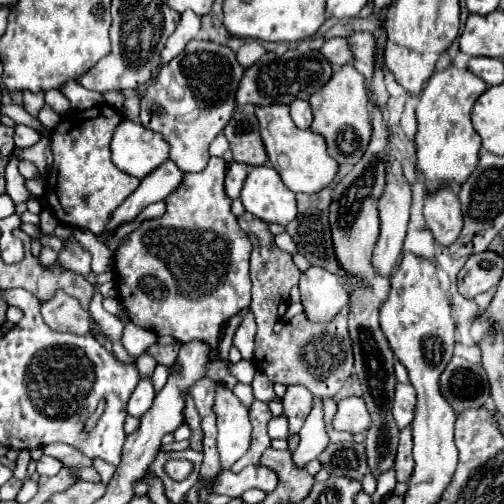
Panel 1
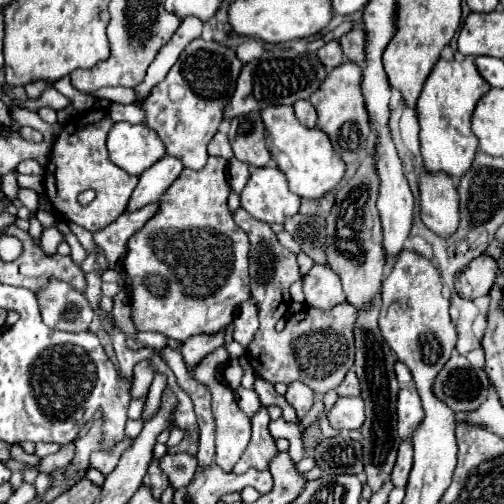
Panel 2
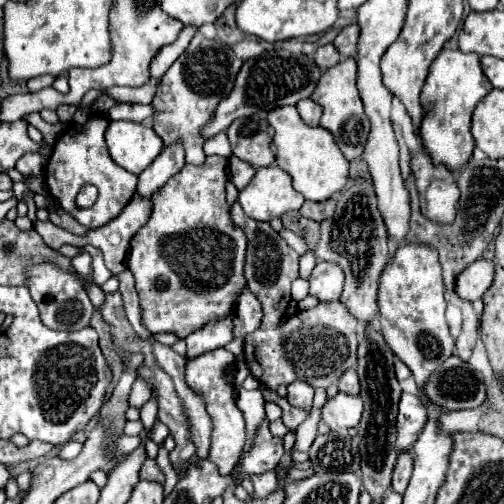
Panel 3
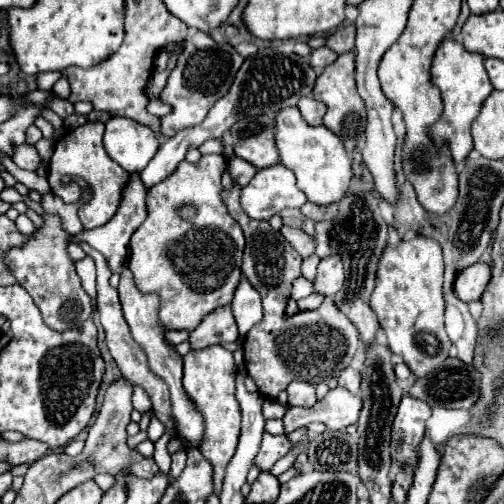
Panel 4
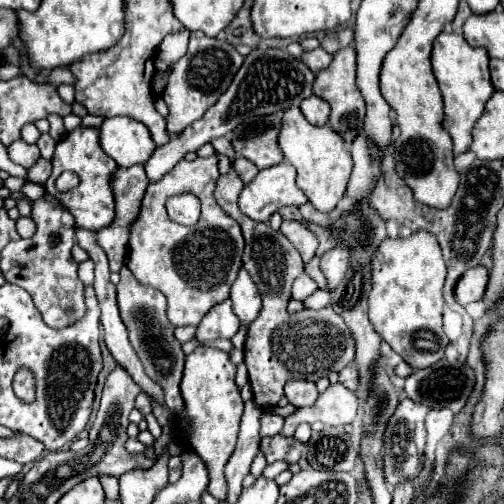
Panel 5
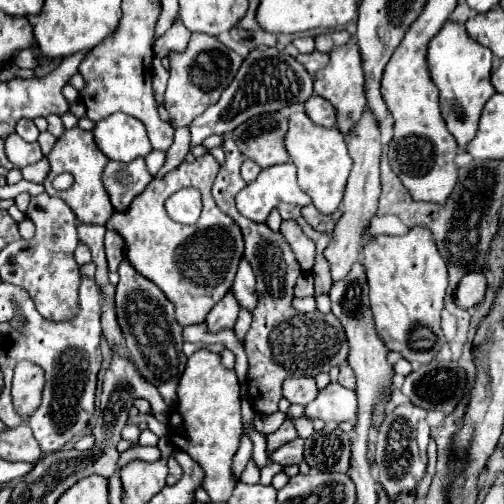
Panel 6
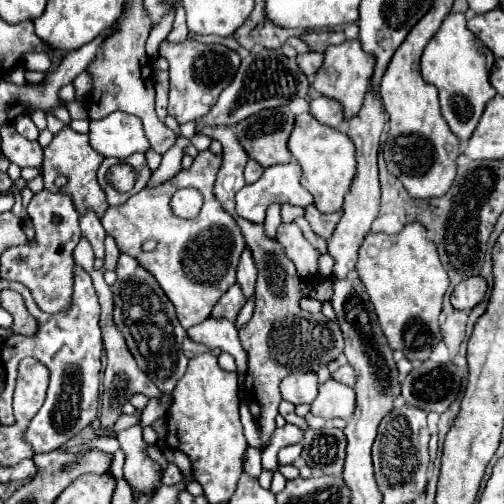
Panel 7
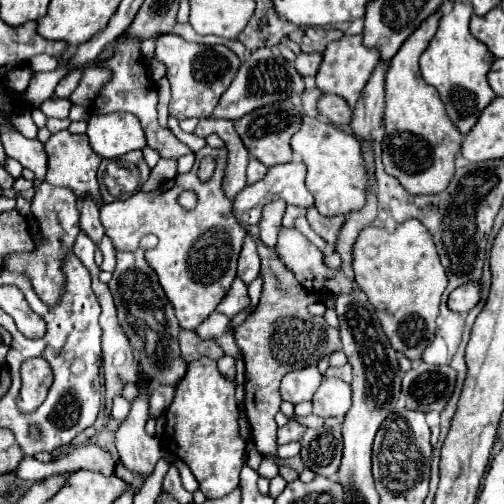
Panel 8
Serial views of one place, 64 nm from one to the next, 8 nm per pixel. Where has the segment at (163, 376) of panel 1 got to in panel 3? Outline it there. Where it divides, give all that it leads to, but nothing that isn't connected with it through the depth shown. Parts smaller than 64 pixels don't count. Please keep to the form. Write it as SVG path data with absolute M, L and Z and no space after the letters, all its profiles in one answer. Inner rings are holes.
M152 392L150 401L140 409L140 420L143 423L144 430L148 430L155 423L158 412L158 401L155 392Z

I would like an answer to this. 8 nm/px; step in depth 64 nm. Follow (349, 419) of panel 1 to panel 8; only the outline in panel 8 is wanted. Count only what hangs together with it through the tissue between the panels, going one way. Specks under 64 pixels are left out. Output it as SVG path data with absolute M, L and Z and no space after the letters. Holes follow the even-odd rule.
M324 378L314 400L314 414L322 418L344 418L348 408L352 406L352 390L350 384L340 378Z

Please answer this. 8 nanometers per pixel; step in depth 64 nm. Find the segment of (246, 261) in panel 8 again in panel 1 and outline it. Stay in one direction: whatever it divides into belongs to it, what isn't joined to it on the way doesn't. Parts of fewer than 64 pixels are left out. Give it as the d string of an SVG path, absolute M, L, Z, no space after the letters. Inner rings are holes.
M248 312L244 322L240 324L240 328L234 334L234 346L240 350L242 358L248 362L252 362L252 358L254 358L254 334L256 334L254 316L252 316L252 312Z

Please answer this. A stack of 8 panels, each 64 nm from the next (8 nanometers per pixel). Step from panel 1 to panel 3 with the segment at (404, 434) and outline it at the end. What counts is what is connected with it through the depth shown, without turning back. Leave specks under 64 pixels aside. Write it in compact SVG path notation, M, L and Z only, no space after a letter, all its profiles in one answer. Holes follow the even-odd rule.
M402 450L398 454L398 462L396 462L396 468L394 468L394 474L392 474L392 488L396 492L404 492L406 486L408 486L408 480L410 480L410 472L412 472L412 456L410 456L410 450Z

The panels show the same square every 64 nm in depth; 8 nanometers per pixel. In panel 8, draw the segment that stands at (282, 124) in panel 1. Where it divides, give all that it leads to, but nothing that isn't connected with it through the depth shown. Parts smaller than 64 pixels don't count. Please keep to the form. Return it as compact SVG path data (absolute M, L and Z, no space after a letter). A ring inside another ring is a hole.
M304 116L302 126L292 136L290 146L294 154L298 154L308 168L306 188L312 192L316 200L314 206L318 208L322 216L346 214L350 210L358 210L364 204L366 170L364 170L364 160L360 152L360 142L352 134L342 132L340 128L320 118Z

